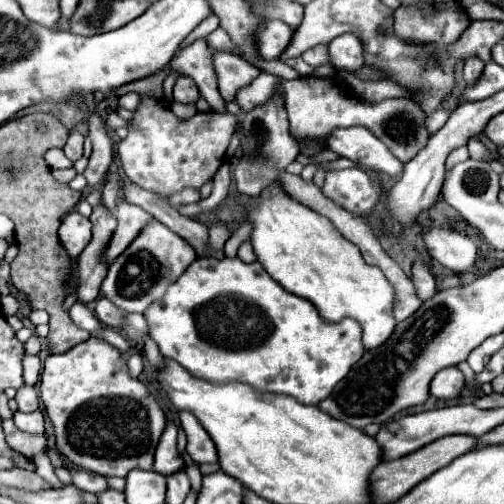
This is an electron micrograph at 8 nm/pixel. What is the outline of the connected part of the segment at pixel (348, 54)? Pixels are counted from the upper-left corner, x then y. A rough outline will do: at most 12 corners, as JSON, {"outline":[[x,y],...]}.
{"outline":[[353,33],[329,43],[335,67],[355,71],[363,65],[361,39]]}

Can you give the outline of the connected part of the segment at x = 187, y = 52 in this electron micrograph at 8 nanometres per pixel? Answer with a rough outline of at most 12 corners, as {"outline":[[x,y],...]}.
{"outline":[[205,39],[187,45],[171,63],[191,77],[211,111],[227,113],[217,91],[213,49]]}

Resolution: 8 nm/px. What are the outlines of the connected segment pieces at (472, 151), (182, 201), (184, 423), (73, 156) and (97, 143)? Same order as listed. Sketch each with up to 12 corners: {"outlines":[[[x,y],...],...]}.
{"outlines":[[[469,139],[467,149],[473,159],[485,159],[491,155],[487,147],[477,141]],[[193,187],[171,195],[175,205],[189,205],[201,199]],[[189,411],[179,421],[185,449],[199,465],[217,461],[215,443]],[[77,131],[69,133],[63,147],[71,161],[83,155],[83,135]],[[89,107],[93,153],[83,175],[99,187],[113,161],[111,139]]]}

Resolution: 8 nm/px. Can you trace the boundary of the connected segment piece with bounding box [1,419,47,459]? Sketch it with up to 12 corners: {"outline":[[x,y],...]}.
{"outline":[[3,419],[5,441],[27,459],[47,449],[45,435],[29,435]]}

